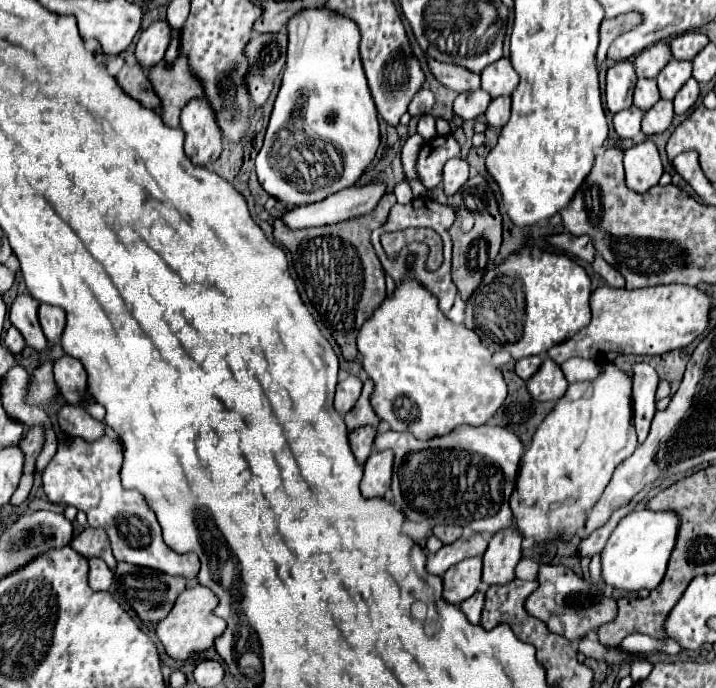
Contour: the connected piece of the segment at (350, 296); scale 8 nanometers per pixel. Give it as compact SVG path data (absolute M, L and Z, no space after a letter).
M387 192L387 196L383 196L383 200L379 202L379 208L375 208L375 212L367 216L359 216L359 220L345 220L331 226L293 230L287 228L279 218L273 226L273 238L291 252L293 266L303 282L307 298L319 312L321 320L329 328L331 336L341 348L341 354L347 360L357 358L359 352L355 346L355 336L361 324L373 312L373 308L377 308L377 304L381 304L381 300L385 298L383 270L369 236L373 228L381 228L387 222L393 204L395 194Z

